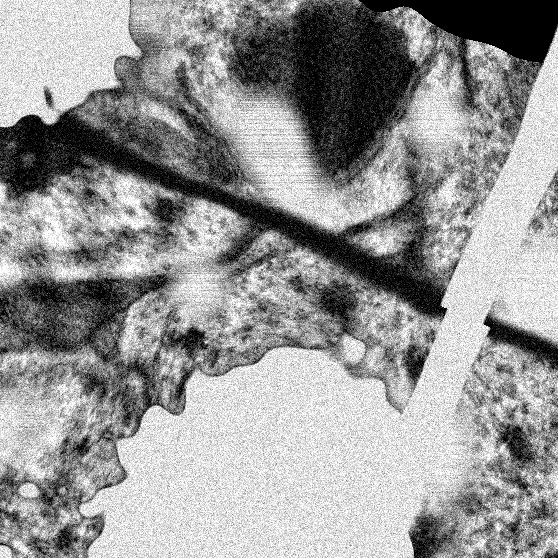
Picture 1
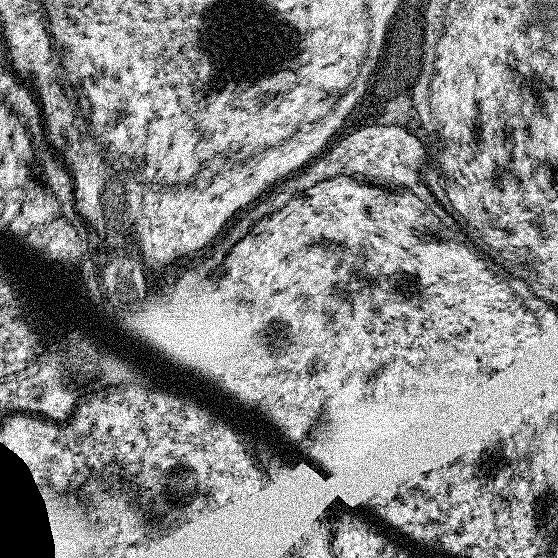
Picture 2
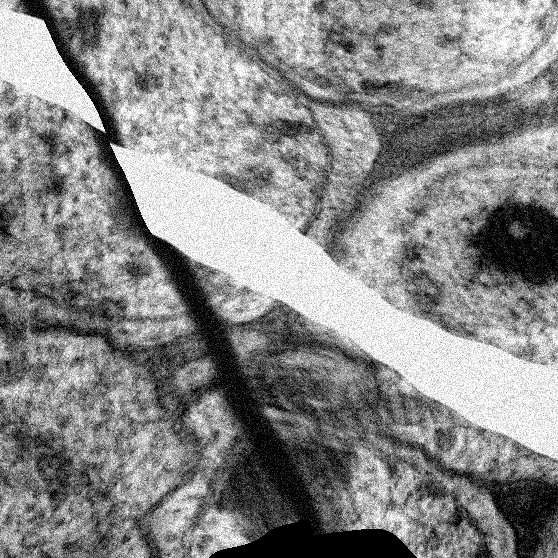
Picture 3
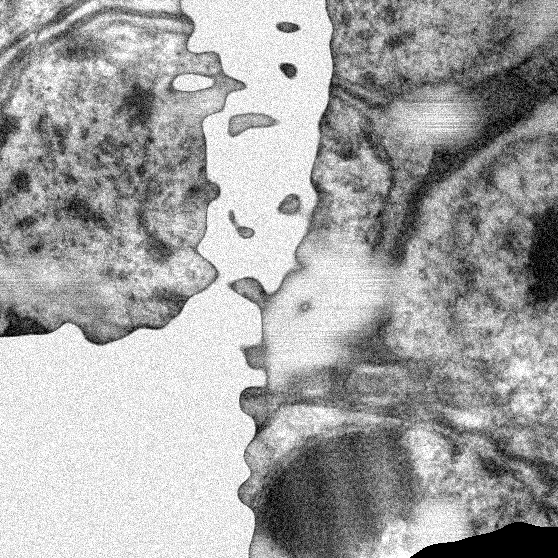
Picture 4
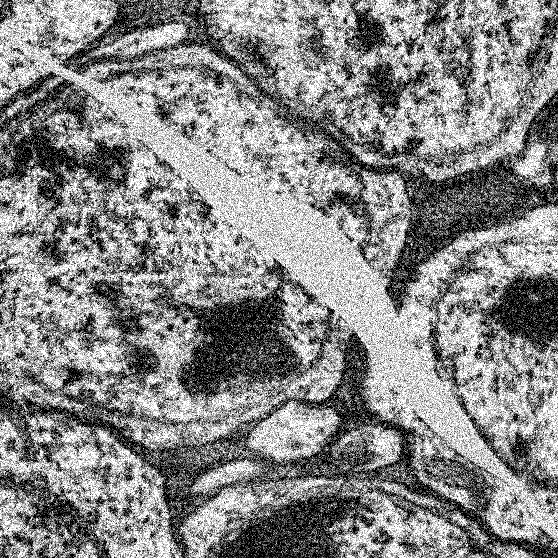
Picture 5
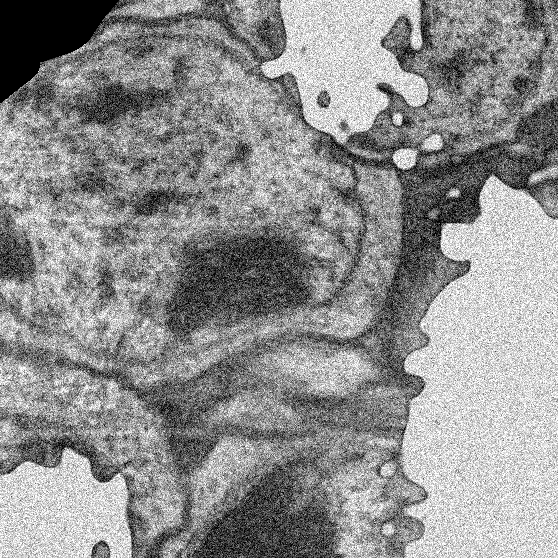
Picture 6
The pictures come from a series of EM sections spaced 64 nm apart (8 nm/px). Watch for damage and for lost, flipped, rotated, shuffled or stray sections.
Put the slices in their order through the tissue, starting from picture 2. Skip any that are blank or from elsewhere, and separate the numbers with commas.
2, 4, 1, 3, 5, 6

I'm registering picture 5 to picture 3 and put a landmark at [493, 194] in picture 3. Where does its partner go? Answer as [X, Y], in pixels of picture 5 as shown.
[507, 268]

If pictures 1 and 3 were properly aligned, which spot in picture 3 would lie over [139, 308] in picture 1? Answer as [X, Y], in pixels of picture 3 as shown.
[369, 147]

